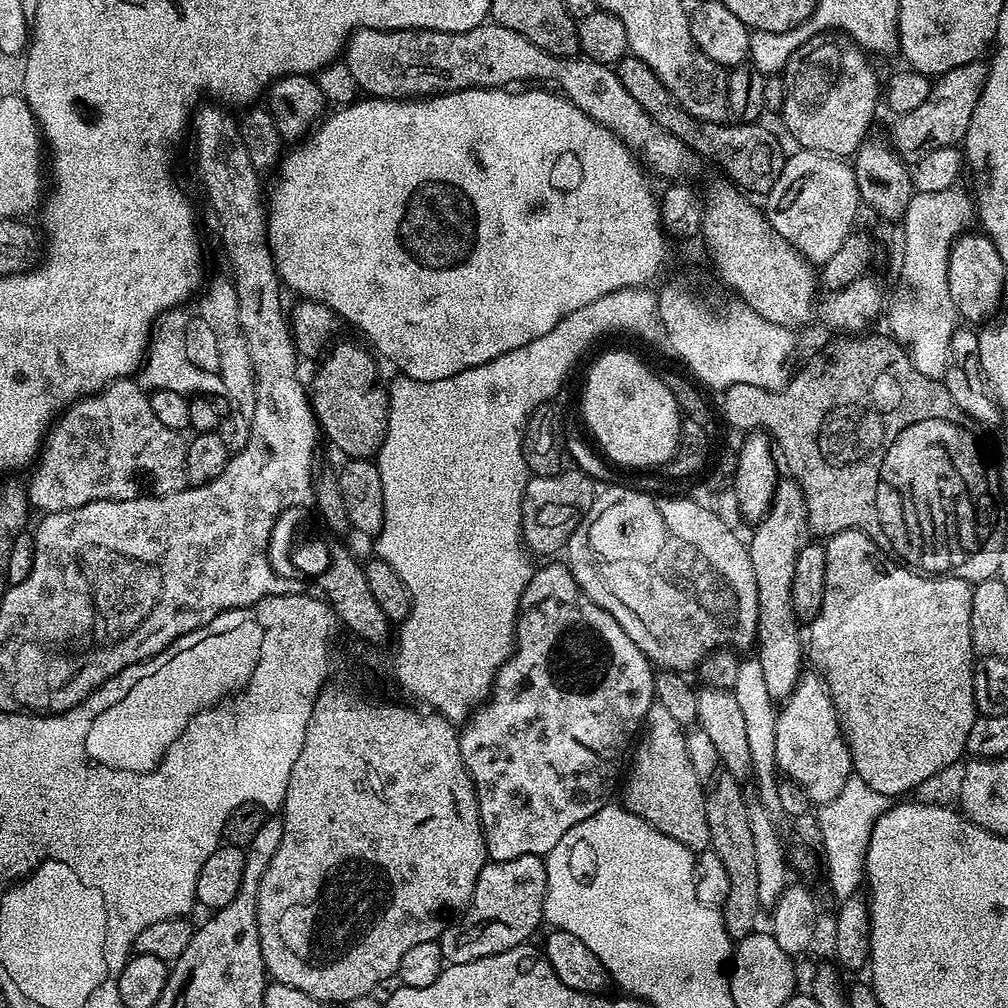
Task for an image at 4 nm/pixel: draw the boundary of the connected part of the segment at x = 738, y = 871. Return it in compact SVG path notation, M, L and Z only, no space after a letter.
M720 774L711 781L704 801L706 802L706 826L710 826L710 851L722 858L726 866L726 878L730 878L730 890L722 906L724 925L733 941L741 940L757 927L756 919L762 913L758 898L758 873L755 865L754 837L750 832L747 806L740 789L741 781L735 776Z

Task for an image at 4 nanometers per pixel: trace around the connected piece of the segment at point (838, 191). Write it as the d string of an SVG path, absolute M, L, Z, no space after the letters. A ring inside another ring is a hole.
M800 148L785 159L782 174L765 200L768 201L762 204L762 211L770 226L774 226L774 230L778 230L778 234L813 266L827 265L828 260L838 254L838 246L842 246L854 231L852 223L856 220L856 211L862 208L855 167L847 159L809 148Z

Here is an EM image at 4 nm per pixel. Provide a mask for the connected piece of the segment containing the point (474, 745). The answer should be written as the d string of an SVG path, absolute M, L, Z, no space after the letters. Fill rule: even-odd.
M563 563L548 564L545 568L537 567L533 571L530 582L520 599L520 612L516 615L514 648L512 657L498 670L488 699L469 715L466 723L458 732L462 762L470 774L478 798L478 810L488 860L498 862L506 862L510 858L522 858L523 856L547 857L548 852L554 850L554 846L558 846L558 841L562 839L562 834L566 834L566 830L578 826L578 822L590 818L590 814L594 814L613 799L612 791L615 788L617 791L626 757L641 731L644 718L648 715L656 694L656 678L652 661L644 657L642 650L638 650L634 642L630 642L626 630L622 630L622 626L618 626L618 622L614 622L614 618L606 614L602 606L598 606L580 589L572 572Z

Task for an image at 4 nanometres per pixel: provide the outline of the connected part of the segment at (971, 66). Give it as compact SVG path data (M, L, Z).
M983 59L954 66L948 72L935 77L932 92L926 102L893 119L890 143L897 154L906 162L915 162L930 154L930 150L959 145L970 126L970 117L974 115L974 106L978 106L978 98L986 86L987 77L988 64Z

